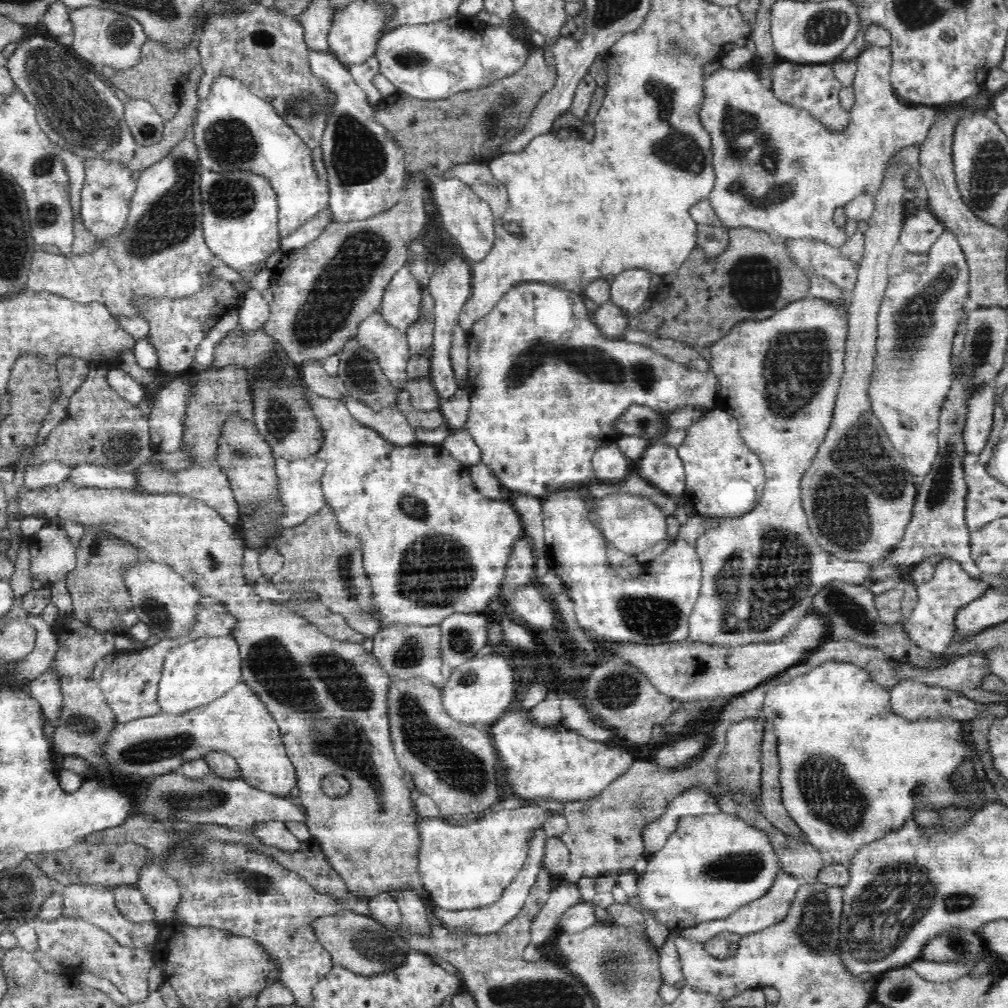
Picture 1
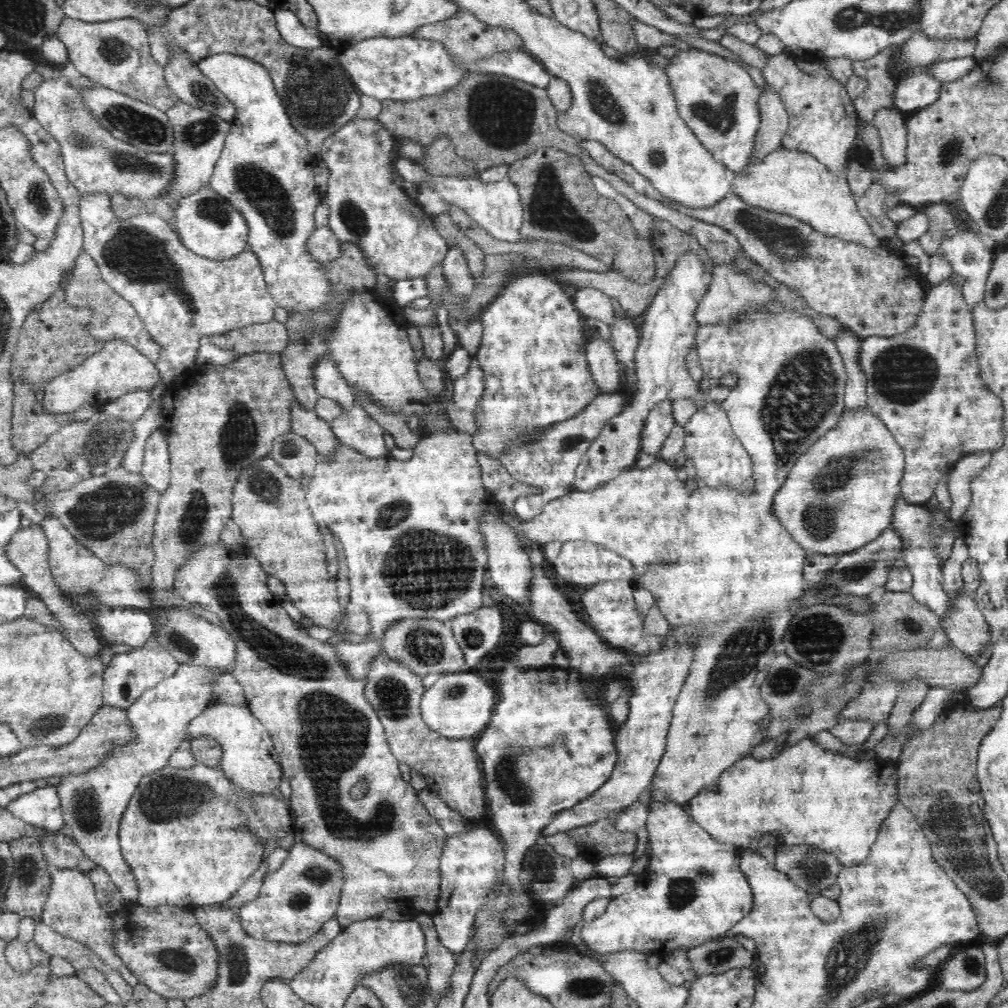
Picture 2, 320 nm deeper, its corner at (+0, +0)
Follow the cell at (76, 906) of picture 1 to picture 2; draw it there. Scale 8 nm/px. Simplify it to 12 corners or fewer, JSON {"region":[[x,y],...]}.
{"region":[[47,865],[41,922],[85,944],[130,986],[114,922],[87,873]]}

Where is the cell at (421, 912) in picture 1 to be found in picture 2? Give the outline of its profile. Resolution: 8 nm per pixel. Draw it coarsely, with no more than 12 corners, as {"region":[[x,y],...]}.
{"region":[[420,913],[428,984],[438,1002],[450,988],[457,954],[439,941],[432,914]]}

